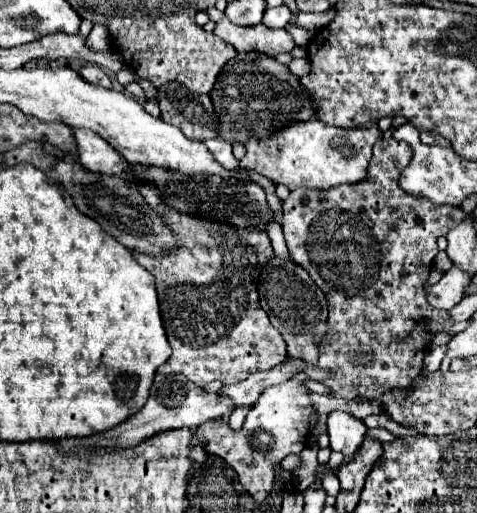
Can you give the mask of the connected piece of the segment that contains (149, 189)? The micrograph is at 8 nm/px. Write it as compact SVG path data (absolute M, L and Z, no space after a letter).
M137 186L139 194L145 202L165 218L165 224L173 230L177 242L171 252L163 252L163 256L149 256L131 252L137 262L147 268L157 278L157 294L161 304L163 326L173 348L173 356L159 366L161 374L185 374L197 386L209 384L213 380L221 380L223 384L235 384L245 380L249 374L259 370L269 370L287 358L285 340L271 326L265 310L253 302L259 298L257 286L253 282L251 272L261 270L265 262L273 256L273 248L267 232L261 230L237 230L235 226L211 222L203 218L189 218L189 214L177 214L177 210L169 210L157 190L153 186Z

